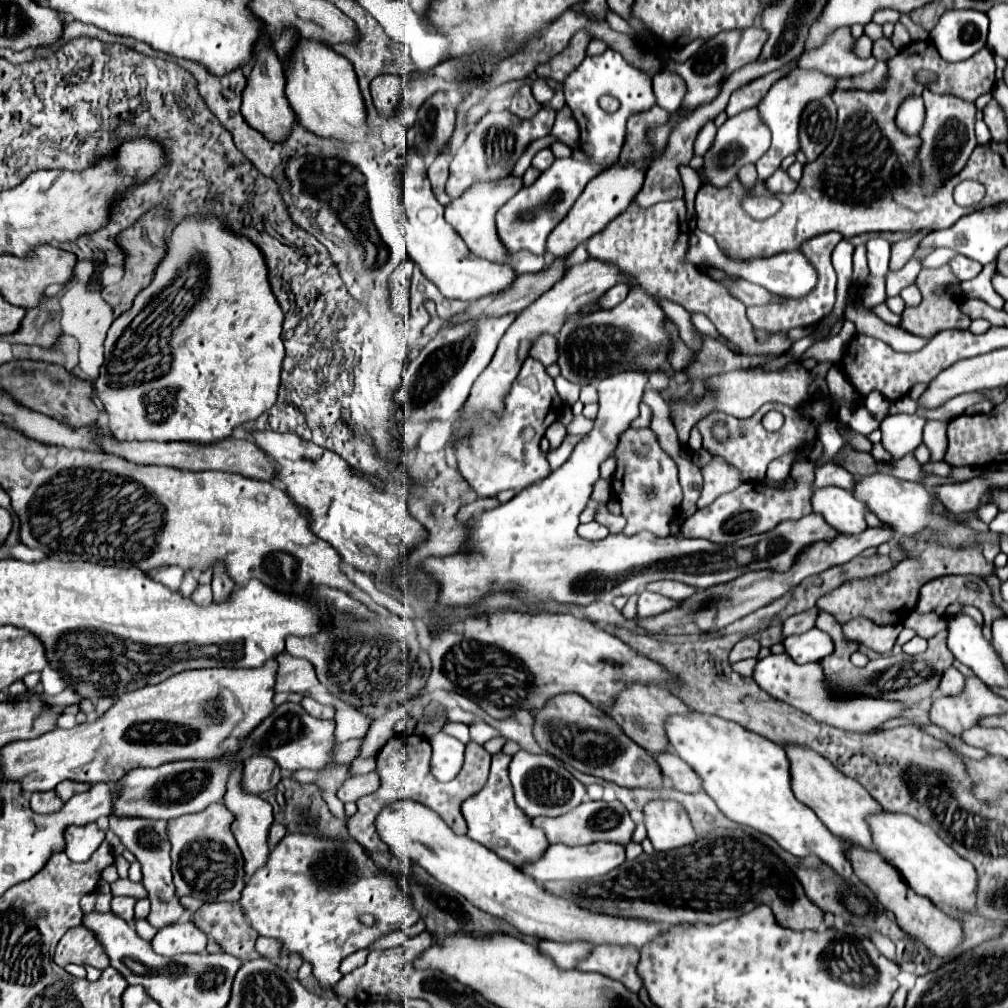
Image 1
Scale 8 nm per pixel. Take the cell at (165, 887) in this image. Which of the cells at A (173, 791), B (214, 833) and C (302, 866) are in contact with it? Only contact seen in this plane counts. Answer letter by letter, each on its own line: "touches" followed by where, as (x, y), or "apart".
A: touches (139, 817)
B: touches (171, 860)
C: apart

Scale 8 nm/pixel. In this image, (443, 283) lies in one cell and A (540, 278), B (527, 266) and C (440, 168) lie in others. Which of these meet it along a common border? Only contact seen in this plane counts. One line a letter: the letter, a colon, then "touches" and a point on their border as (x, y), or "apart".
A: touches (501, 290)
B: touches (471, 251)
C: touches (431, 187)

